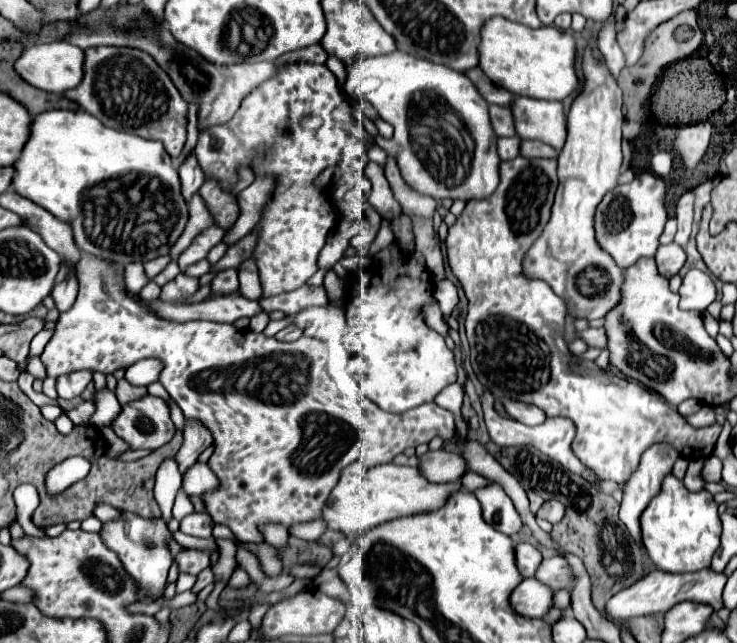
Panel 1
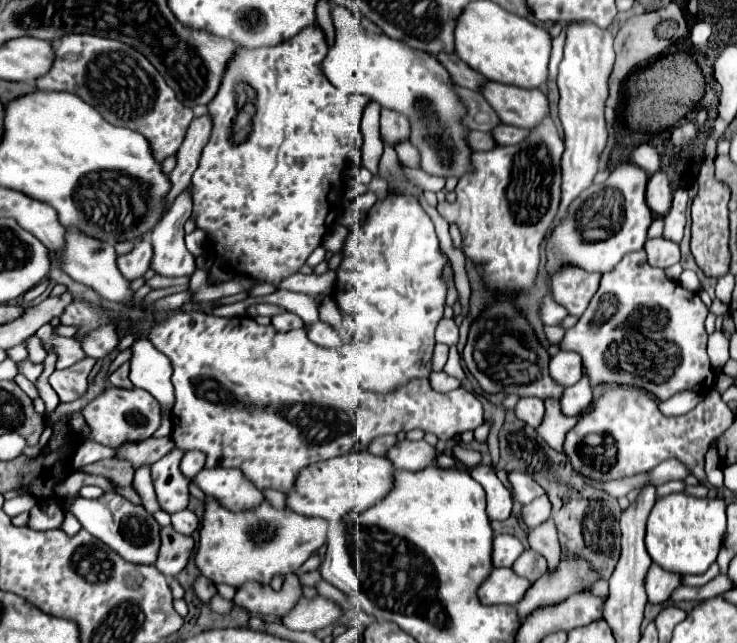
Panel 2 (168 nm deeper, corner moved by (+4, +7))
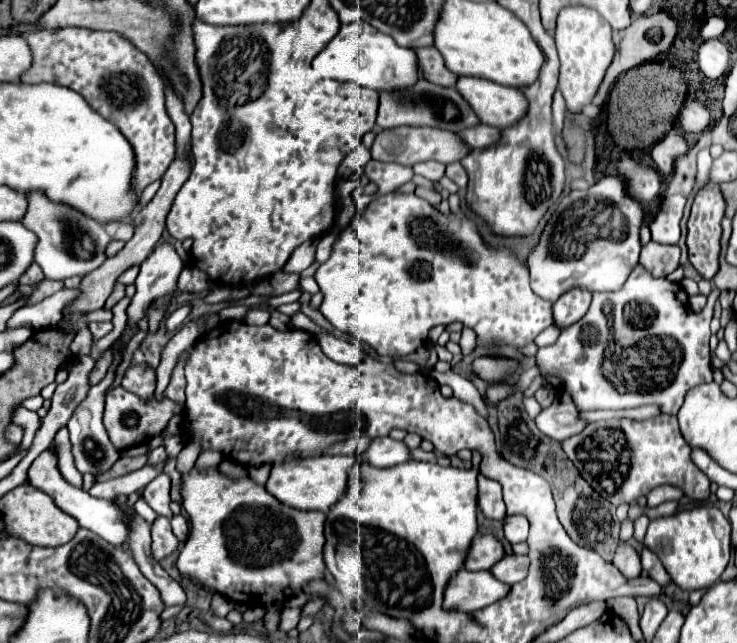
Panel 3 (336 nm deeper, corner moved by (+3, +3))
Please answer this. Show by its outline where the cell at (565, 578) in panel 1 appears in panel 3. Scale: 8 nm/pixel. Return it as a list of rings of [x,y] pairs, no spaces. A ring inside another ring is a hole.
[[[508,554],[504,556],[498,564],[492,566],[492,574],[504,582],[504,584],[518,584],[524,580],[526,572],[530,568],[530,558],[528,556],[518,556],[518,554]]]

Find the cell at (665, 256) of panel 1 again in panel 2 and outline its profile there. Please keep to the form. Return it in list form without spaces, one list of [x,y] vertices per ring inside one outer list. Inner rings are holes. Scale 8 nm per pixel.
[[[665,238],[647,240],[645,252],[647,252],[649,264],[657,266],[657,268],[669,268],[671,264],[679,262],[679,244],[665,240]]]

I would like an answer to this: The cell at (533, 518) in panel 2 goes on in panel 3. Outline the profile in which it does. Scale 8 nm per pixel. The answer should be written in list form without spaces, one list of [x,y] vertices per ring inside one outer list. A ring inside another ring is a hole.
[[[506,516],[504,518],[504,534],[506,540],[510,540],[512,544],[516,542],[524,542],[530,530],[530,520],[526,520],[526,516]]]

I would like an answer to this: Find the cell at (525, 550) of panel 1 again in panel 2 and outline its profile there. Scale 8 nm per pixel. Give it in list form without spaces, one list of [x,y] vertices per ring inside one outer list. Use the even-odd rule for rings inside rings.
[[[501,534],[493,538],[493,552],[491,552],[491,562],[493,566],[511,566],[513,560],[523,552],[523,544],[509,534]]]

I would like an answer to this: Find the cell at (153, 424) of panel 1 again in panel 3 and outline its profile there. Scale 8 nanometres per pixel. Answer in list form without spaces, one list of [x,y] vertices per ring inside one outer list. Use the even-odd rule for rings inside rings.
[[[116,386],[116,388],[110,388],[110,392],[106,392],[104,428],[106,428],[114,448],[118,448],[122,452],[122,450],[146,444],[148,440],[158,436],[166,428],[168,420],[178,412],[180,412],[180,406],[174,404],[166,396],[160,398],[160,400],[156,400],[156,396],[152,396],[150,400],[142,400],[140,396],[134,396],[132,392],[126,392],[122,386]]]

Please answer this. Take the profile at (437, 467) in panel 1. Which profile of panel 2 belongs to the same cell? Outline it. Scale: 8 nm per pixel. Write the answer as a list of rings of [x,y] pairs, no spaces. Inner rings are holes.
[[[401,440],[393,448],[389,448],[385,456],[391,460],[395,470],[417,472],[435,462],[437,450],[433,446],[429,446],[425,440],[419,440],[419,442]]]

